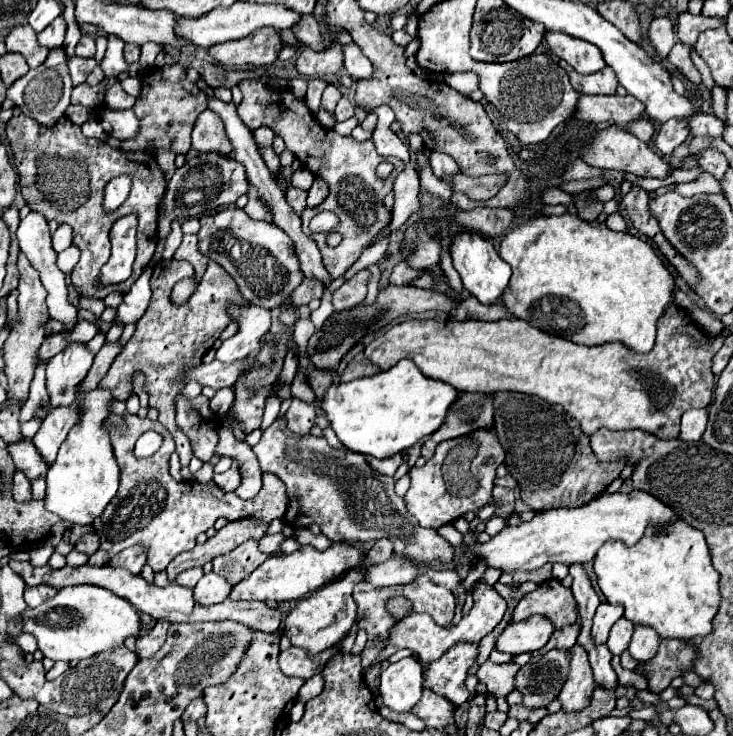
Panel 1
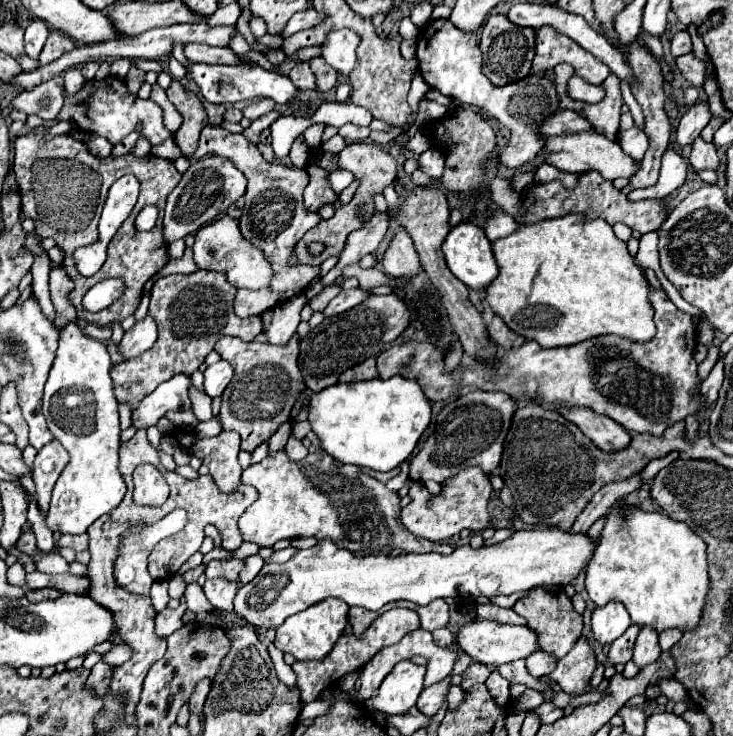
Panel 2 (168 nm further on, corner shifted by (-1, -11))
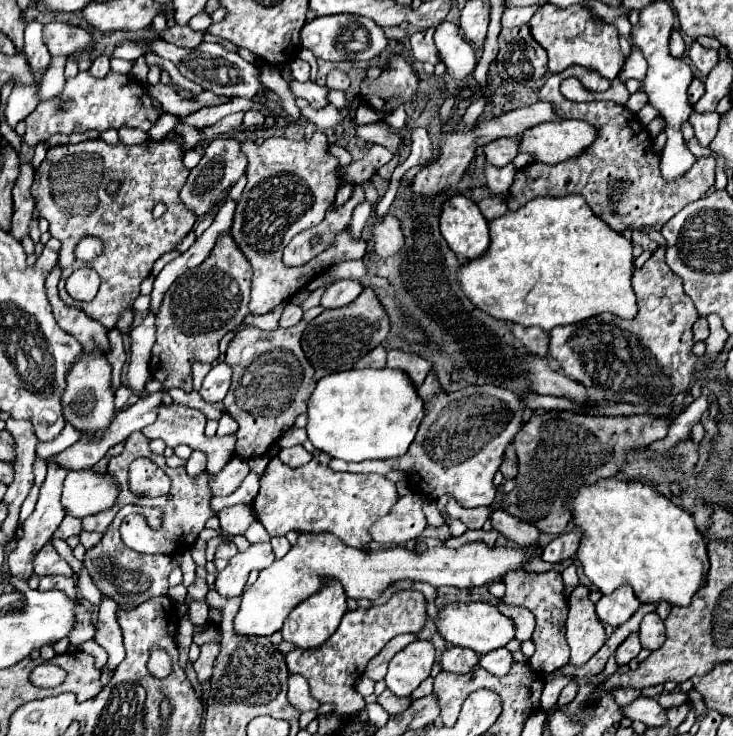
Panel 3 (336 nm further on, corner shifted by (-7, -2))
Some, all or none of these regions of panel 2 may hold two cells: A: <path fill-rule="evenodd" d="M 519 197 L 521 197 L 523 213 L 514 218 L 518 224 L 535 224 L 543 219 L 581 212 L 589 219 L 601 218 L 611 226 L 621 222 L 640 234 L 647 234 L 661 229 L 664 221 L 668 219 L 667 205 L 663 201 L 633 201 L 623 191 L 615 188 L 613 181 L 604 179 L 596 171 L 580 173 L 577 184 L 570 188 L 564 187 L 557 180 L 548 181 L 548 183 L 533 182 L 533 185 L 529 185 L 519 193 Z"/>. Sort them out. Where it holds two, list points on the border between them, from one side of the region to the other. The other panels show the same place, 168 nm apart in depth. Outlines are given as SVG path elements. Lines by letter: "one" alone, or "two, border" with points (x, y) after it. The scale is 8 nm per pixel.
A: one

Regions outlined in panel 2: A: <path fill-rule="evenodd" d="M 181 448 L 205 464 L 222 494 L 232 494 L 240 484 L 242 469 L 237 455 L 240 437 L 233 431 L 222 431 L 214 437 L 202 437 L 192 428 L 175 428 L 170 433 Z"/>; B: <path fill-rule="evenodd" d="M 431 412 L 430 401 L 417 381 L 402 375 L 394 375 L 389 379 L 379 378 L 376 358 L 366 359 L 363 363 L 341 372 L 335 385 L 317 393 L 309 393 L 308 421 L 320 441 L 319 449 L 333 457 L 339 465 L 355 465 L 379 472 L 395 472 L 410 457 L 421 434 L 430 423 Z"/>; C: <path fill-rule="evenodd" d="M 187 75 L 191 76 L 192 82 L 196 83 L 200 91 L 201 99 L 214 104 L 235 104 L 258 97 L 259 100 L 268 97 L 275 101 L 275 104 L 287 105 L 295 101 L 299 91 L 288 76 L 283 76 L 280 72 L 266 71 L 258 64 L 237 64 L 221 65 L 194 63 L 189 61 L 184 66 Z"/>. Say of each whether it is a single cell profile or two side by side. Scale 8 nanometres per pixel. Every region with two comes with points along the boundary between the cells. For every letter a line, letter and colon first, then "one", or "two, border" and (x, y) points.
A: one
B: two, border (378, 378), (358, 380), (338, 382)
C: one

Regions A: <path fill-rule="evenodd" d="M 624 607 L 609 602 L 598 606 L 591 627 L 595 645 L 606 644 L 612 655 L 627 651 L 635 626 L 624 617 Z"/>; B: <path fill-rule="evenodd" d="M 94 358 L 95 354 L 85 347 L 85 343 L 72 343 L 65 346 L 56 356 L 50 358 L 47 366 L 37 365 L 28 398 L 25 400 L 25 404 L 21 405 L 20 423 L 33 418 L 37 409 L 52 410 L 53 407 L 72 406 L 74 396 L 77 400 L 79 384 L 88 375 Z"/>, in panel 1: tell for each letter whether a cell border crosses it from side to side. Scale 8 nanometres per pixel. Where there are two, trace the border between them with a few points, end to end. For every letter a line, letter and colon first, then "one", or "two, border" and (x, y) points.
A: two, border (622, 614), (609, 629), (606, 643)
B: two, border (45, 366), (45, 386), (52, 407)

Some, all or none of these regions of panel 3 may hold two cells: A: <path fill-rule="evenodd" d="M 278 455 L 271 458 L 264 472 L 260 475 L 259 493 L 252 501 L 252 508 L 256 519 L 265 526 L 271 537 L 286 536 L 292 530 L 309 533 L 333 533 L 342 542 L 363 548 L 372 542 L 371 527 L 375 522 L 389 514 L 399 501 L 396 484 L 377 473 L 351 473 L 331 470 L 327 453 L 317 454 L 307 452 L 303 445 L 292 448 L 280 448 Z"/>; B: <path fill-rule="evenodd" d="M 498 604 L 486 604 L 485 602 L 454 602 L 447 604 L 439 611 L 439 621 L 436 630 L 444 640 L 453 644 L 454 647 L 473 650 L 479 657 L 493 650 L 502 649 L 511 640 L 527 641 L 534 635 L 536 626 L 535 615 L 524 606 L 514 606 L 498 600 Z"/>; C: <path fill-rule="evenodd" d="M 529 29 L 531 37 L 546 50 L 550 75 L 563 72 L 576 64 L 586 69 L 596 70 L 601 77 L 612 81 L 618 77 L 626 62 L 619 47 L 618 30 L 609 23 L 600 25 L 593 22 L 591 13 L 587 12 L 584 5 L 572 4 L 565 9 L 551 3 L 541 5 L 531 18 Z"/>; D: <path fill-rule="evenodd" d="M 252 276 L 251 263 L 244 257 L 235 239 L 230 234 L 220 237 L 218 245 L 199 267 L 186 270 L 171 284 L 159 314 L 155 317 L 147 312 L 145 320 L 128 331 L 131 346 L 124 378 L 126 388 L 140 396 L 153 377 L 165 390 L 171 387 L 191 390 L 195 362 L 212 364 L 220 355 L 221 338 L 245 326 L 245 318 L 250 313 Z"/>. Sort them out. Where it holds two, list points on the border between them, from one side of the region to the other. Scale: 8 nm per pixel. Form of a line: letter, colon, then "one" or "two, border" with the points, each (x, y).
A: two, border (278, 455), (281, 460), (293, 467), (303, 465), (313, 455)
B: two, border (496, 605), (501, 612), (514, 621), (517, 637)
C: one
D: two, border (156, 317), (155, 341), (151, 346), (148, 361), (151, 376)

